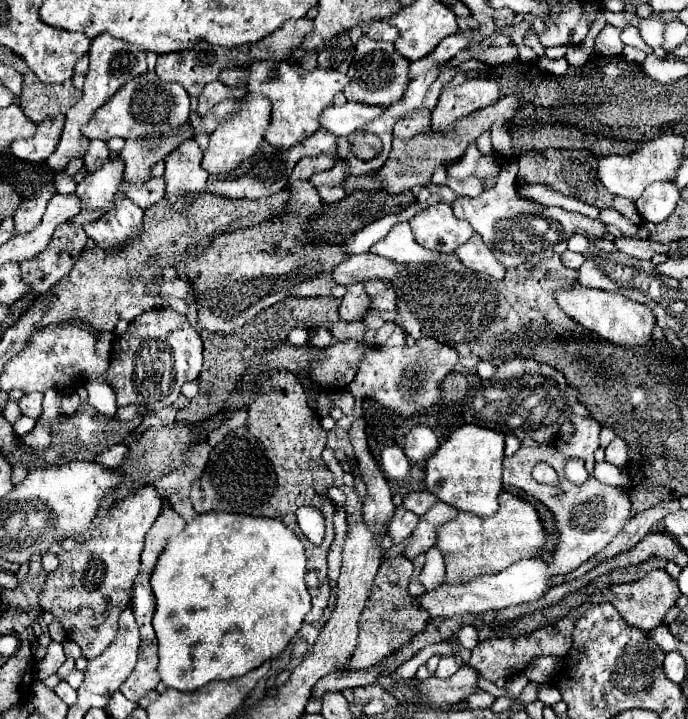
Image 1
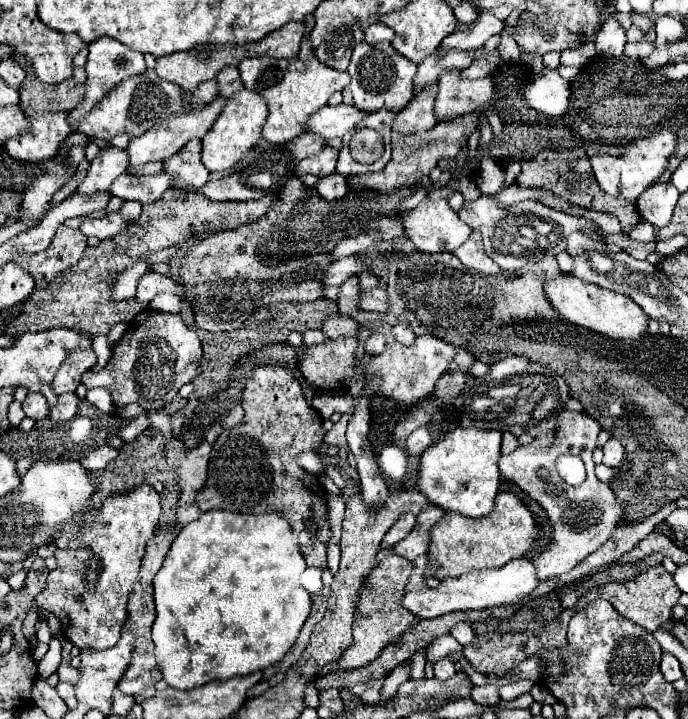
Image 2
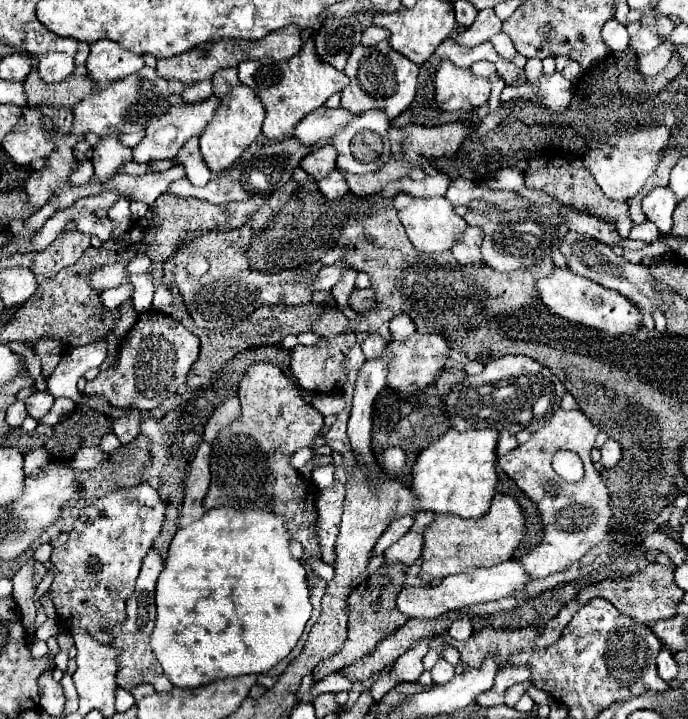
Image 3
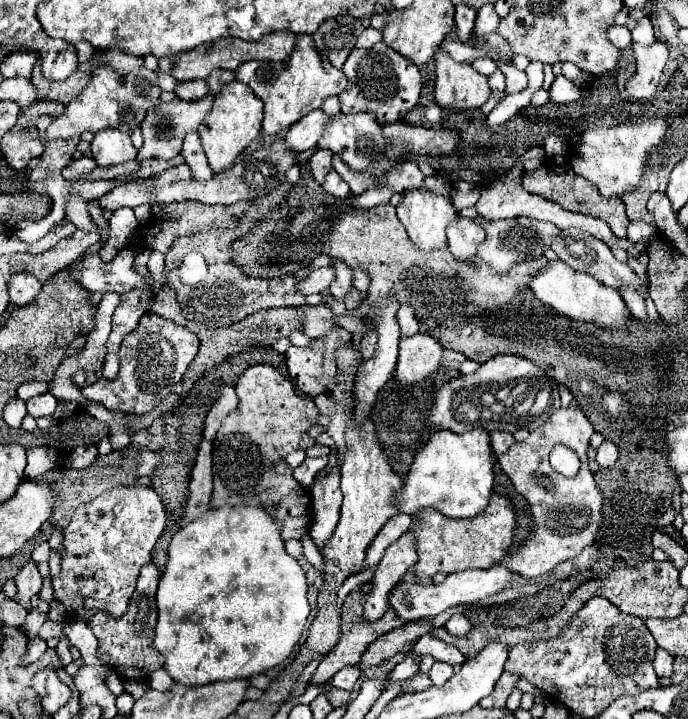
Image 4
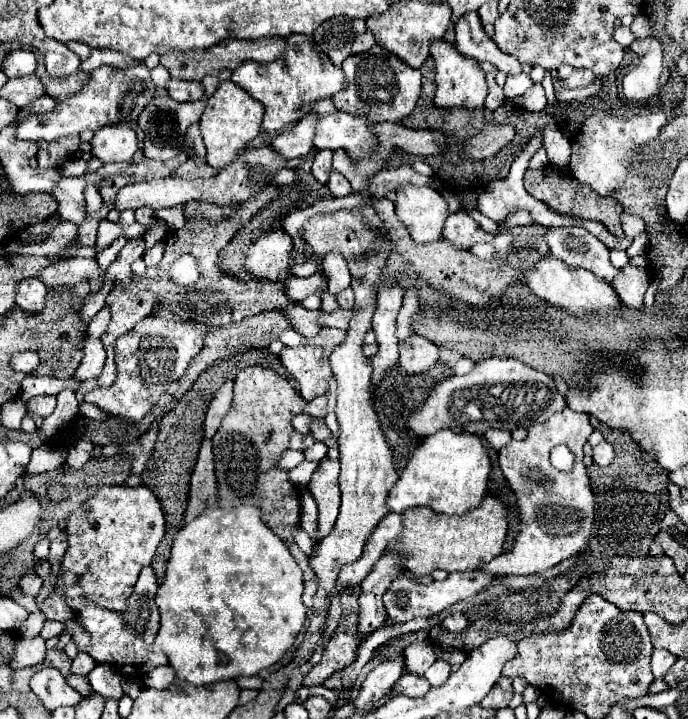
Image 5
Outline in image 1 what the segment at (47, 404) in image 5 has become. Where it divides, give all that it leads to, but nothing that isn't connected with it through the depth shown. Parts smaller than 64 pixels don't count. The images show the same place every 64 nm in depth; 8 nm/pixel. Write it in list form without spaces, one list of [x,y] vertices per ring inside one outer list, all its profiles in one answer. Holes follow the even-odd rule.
[[[38,392],[24,394],[18,404],[20,404],[20,410],[24,416],[34,418],[34,420],[38,420],[42,416],[42,394],[38,394]]]

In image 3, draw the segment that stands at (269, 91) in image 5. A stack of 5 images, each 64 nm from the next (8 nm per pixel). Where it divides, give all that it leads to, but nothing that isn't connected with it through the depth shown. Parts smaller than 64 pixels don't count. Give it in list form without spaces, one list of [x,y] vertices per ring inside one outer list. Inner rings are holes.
[[[314,40],[302,44],[300,52],[292,56],[290,60],[278,62],[278,60],[246,60],[238,66],[238,78],[242,84],[250,86],[262,100],[266,108],[266,118],[262,124],[262,132],[270,140],[282,140],[292,136],[292,128],[312,110],[324,106],[324,102],[336,94],[342,92],[348,84],[348,76],[336,68],[332,68],[328,62],[320,60],[320,56],[314,50]]]

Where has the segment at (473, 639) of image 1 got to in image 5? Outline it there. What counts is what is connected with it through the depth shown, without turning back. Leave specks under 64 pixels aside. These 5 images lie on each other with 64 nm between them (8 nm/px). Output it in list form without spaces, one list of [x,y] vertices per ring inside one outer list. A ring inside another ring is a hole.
[[[456,612],[456,614],[446,616],[446,618],[442,620],[442,626],[444,626],[446,630],[450,630],[450,632],[460,632],[460,630],[466,628],[466,618],[464,618],[460,612]]]

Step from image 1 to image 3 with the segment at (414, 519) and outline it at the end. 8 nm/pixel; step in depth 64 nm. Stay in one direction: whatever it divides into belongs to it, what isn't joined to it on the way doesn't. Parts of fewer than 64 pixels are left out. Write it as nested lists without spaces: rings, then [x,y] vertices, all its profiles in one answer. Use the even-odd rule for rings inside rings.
[[[404,516],[404,518],[394,520],[394,522],[386,528],[386,532],[380,536],[380,540],[376,542],[372,554],[374,554],[374,556],[384,554],[384,550],[386,550],[390,544],[394,544],[398,538],[402,538],[412,524],[414,524],[414,518],[412,518],[412,516]]]

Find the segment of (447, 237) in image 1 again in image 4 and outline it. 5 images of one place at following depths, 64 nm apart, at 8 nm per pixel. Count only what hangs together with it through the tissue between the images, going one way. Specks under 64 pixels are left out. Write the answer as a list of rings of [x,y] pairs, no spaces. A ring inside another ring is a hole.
[[[404,190],[402,202],[396,206],[400,222],[406,226],[406,232],[410,240],[424,250],[434,250],[434,248],[444,248],[446,246],[446,226],[456,218],[456,210],[450,202],[450,198],[428,192],[428,190]]]

